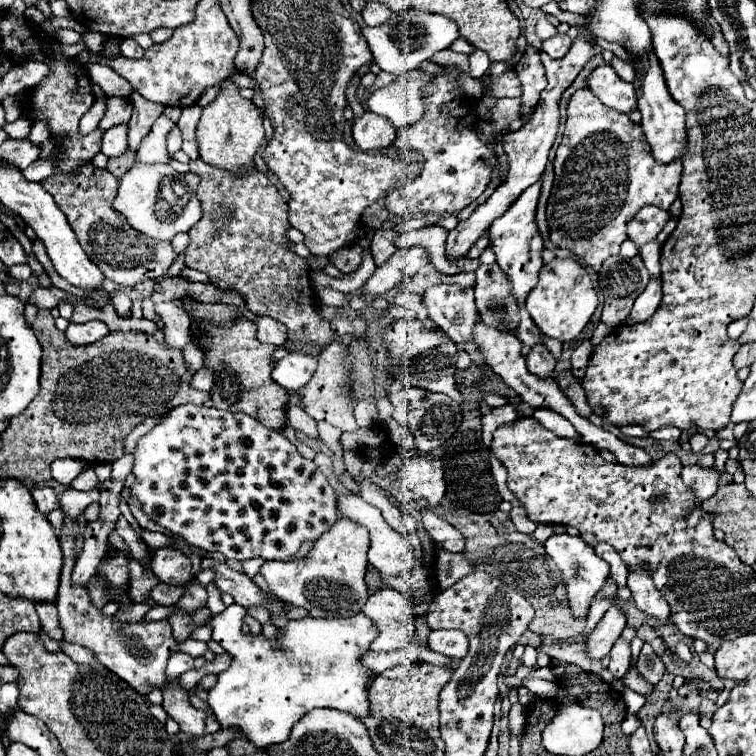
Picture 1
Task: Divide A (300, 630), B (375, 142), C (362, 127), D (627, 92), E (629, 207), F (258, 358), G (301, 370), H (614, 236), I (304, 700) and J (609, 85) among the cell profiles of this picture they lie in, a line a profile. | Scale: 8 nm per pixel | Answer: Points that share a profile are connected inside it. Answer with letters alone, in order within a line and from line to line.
A I
B C
D J
E H
F
G

